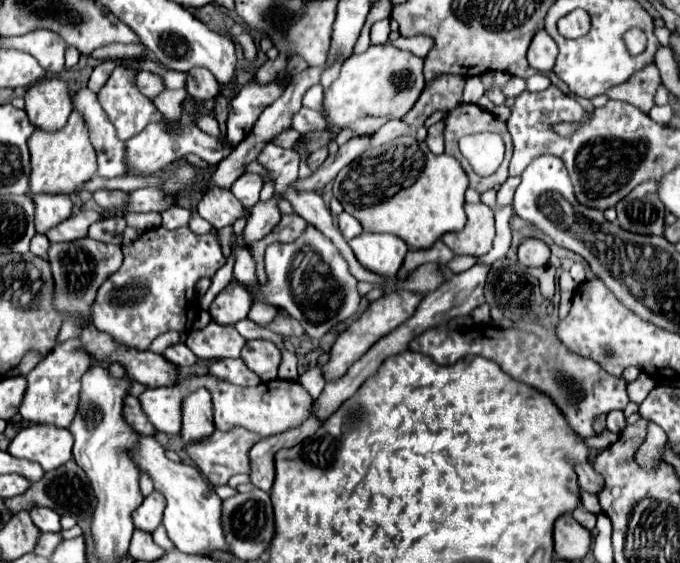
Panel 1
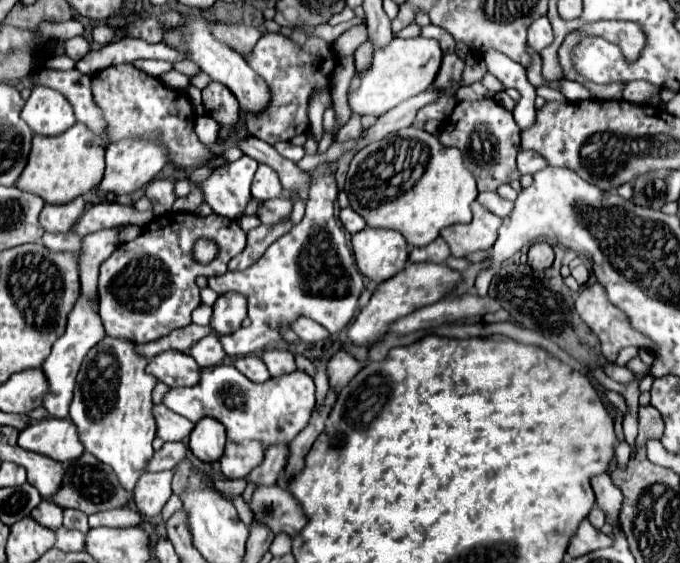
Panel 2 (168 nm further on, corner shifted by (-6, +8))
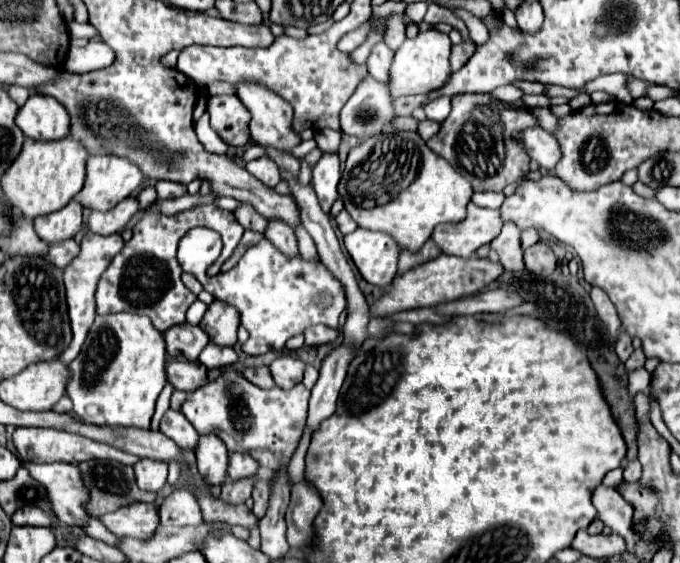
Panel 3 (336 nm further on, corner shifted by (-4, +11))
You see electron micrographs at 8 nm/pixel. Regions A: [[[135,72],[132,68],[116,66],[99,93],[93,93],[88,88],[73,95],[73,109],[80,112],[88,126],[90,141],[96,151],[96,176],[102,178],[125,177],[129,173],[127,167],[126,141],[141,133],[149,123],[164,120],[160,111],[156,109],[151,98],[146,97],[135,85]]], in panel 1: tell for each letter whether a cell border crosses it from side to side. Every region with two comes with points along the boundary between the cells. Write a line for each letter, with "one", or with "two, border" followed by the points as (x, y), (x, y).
A: two, border (97, 94), (101, 107), (115, 128), (117, 136), (124, 142)

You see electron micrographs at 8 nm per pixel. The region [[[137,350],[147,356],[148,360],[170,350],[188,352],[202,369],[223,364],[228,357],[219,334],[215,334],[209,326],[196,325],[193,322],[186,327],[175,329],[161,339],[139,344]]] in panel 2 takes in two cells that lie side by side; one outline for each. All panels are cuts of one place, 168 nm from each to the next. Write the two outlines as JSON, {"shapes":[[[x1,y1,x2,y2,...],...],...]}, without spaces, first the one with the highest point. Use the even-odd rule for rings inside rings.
{"shapes":[[[191,322,190,325,175,329,168,335,161,337,161,339,139,344,137,350,138,353,147,356,148,360,152,360,153,357,170,350,186,353,200,339,206,338,210,332,213,332,213,330,209,326,196,325]],[[210,332,206,338,200,339,187,352,202,369,209,369,223,364,224,359,228,357,224,347,222,347,219,334,215,334,215,332]]]}

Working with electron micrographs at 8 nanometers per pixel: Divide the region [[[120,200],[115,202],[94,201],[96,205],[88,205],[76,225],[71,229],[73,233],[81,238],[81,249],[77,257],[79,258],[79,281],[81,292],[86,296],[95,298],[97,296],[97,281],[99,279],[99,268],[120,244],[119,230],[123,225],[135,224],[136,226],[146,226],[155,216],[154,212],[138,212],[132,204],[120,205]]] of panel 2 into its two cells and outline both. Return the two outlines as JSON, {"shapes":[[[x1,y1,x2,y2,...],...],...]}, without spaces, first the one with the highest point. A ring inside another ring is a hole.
{"shapes":[[[120,200,115,202,94,201,96,205,88,205,76,225,71,229,79,237,85,237,97,231,108,230,123,225,135,224,146,226,155,216,154,212,138,212,132,204,120,205]],[[120,227,97,231,81,237,79,258,79,281,81,292,86,296,97,296,99,268,120,244]]]}

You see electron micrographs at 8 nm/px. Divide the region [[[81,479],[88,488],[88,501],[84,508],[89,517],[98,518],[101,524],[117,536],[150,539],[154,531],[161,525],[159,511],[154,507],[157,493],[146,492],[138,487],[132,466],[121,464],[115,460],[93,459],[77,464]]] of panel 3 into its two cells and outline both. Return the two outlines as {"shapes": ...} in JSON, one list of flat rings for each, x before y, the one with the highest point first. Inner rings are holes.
{"shapes":[[[93,459,77,464,80,470,81,479,88,488,88,501,84,508,89,517,99,518,100,516,115,512,118,508,127,507,128,504,146,501,154,503,157,493,146,492,138,487,132,466,121,464,115,460]],[[146,501,128,504,127,507,100,516,98,520,118,540,128,536,140,540,150,539,161,525,159,511,156,511,154,503]]]}

